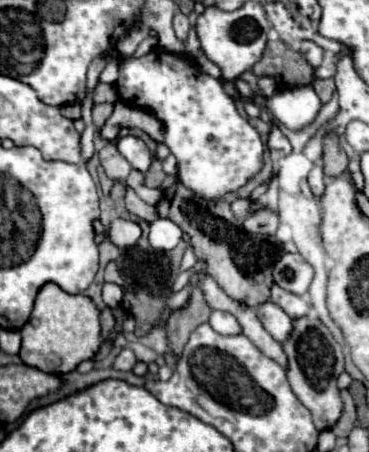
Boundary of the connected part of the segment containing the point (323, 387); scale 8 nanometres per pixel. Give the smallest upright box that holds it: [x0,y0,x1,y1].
[282,317,344,431]

